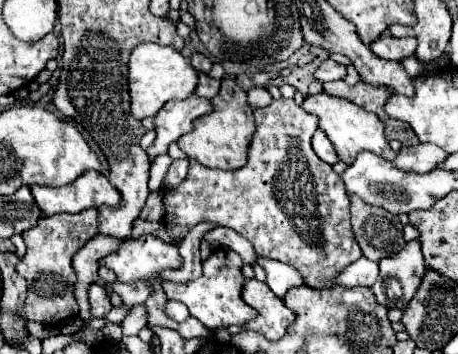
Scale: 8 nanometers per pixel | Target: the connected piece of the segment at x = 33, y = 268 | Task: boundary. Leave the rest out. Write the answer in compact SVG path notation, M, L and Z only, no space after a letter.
M96 208L82 210L78 214L54 214L42 216L38 226L30 228L22 234L26 242L26 256L18 264L16 272L26 278L28 294L26 302L20 308L22 316L34 322L42 322L46 326L56 326L68 318L78 316L78 304L74 300L74 284L76 272L72 268L72 256L96 234Z

